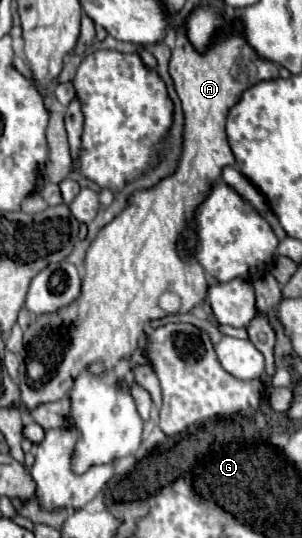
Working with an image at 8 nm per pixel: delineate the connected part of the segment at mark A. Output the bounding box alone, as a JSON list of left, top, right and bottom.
[22,29,278,409]

